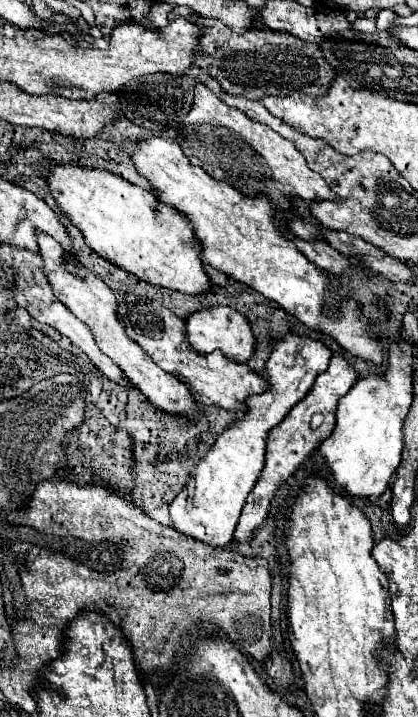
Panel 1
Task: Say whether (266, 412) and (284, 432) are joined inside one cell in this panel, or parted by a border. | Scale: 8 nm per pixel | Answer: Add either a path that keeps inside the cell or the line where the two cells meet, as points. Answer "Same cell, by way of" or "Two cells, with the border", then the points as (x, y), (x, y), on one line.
Two cells, with the border (258, 480), (265, 466), (266, 442), (270, 430), (286, 418), (288, 412), (300, 400), (306, 397), (306, 394), (308, 394), (314, 384)

